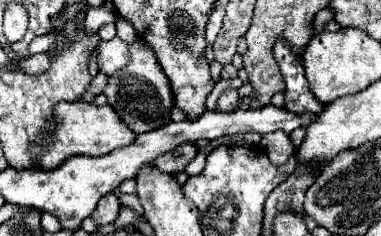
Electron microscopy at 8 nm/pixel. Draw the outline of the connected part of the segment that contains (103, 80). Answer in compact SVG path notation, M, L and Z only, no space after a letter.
M98 74L98 76L94 76L92 78L92 82L90 82L90 86L84 90L84 94L82 94L82 100L92 100L96 94L100 94L102 90L104 90L104 86L108 84L108 76L106 74Z

